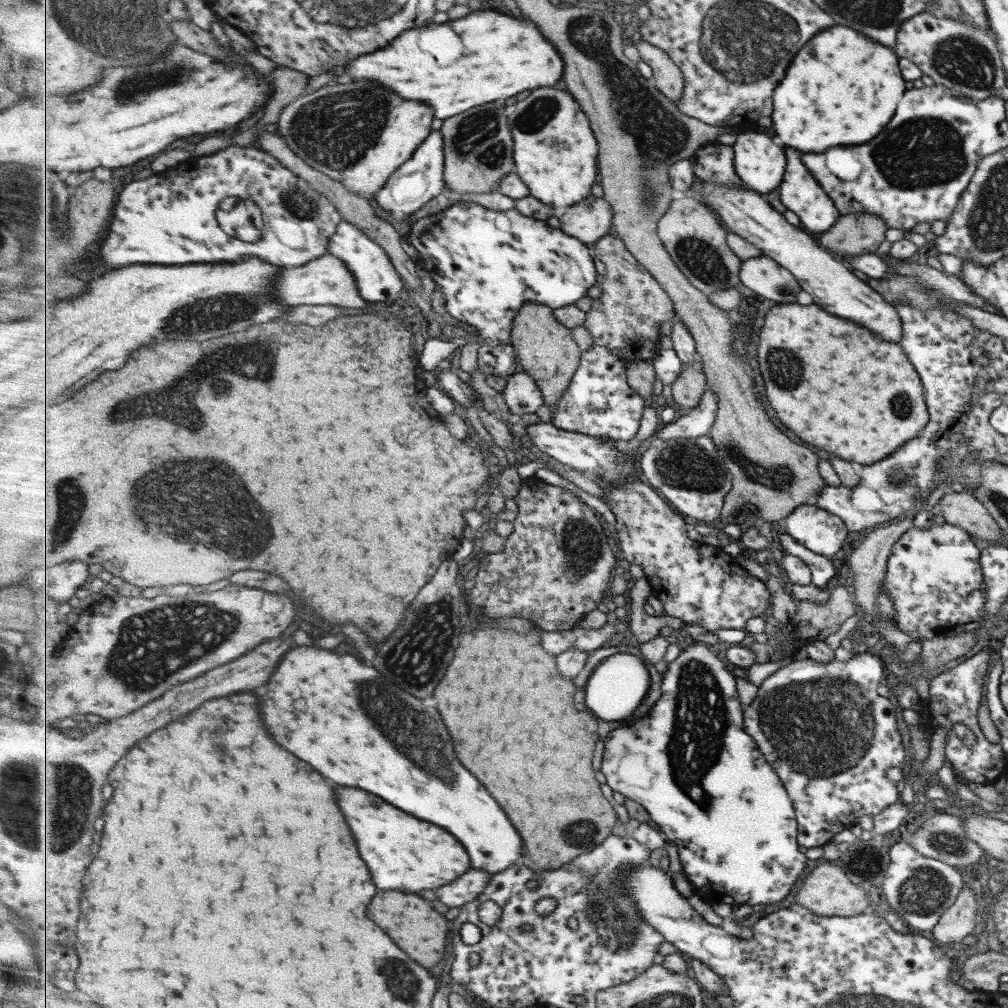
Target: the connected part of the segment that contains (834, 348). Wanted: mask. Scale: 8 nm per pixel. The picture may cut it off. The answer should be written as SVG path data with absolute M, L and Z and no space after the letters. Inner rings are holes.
M816 304L774 306L762 330L757 352L768 384L768 398L784 424L804 438L804 442L838 458L862 465L874 464L916 438L929 423L921 378L901 345L878 340L874 334L868 334L866 328L836 318Z

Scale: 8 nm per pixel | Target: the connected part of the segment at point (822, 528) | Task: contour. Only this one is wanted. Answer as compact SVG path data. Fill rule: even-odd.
M804 503L787 518L787 532L815 554L831 558L846 536L845 522L812 503Z

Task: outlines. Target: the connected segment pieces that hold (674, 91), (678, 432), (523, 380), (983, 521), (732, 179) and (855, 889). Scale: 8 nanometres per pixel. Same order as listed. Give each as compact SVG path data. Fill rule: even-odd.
M644 38L638 40L635 46L639 49L642 60L654 67L656 86L678 105L684 98L687 87L683 68L675 64L668 52Z
M708 388L700 406L682 418L676 419L668 425L661 425L660 429L651 438L654 445L679 440L680 438L700 438L709 436L717 421L720 398L712 388Z
M525 371L511 375L503 393L516 417L536 414L545 403L544 390L536 382L536 378Z
M956 488L942 496L936 505L936 512L945 517L947 524L966 530L974 539L983 539L990 544L999 544L1003 533L994 518L988 514L984 504L976 500L970 492Z
M714 142L702 147L690 159L694 163L698 178L711 182L711 184L723 184L723 186L750 190L738 174L734 145Z
M812 864L814 870L806 876L804 886L798 894L798 902L804 904L804 908L812 908L812 912L820 912L820 916L858 916L868 908L870 900L864 888L852 884L846 876L846 872L840 866L834 864Z

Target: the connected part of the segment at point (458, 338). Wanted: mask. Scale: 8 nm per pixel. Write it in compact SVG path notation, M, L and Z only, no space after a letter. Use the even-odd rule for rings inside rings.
M475 202L468 203L456 203L448 209L439 211L433 214L421 214L419 220L412 225L412 229L409 233L409 240L415 246L418 255L418 265L422 269L428 270L434 277L434 280L438 283L438 286L442 288L442 292L445 293L447 310L449 314L460 321L468 325L468 328L453 327L449 329L450 339L459 346L466 346L469 344L468 336L474 336L474 338L482 338L482 345L500 346L502 342L513 338L513 331L515 329L515 318L520 314L520 310L528 304L528 302L536 302L536 304L544 304L544 306L550 306L550 308L564 308L575 305L578 300L588 297L588 292L592 286L598 286L598 268L596 268L596 262L594 262L594 256L592 250L588 248L585 242L582 242L580 238L576 236L570 236L567 232L564 232L562 228L554 228L548 224L548 221L538 220L529 216L526 216L523 212L520 212L517 208L509 209L508 211L498 211L486 208L482 204Z

